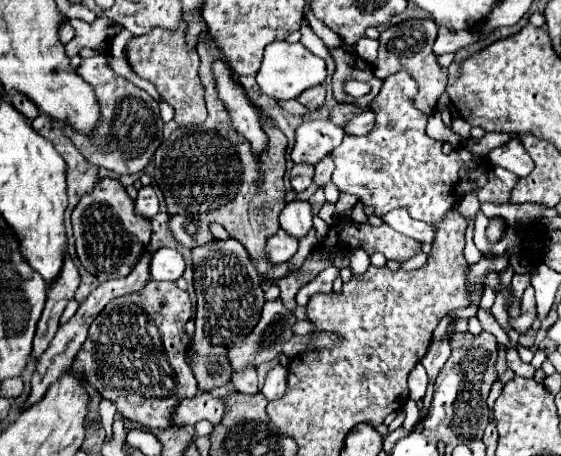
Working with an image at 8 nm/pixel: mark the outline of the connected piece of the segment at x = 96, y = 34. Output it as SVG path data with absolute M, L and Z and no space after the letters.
M97 17L97 20L92 24L77 19L70 19L68 23L76 31L76 37L70 43L66 43L66 55L70 59L74 55L78 55L80 49L84 49L84 47L106 49L112 41L112 35L118 33L122 27L118 23L112 23L107 17Z

